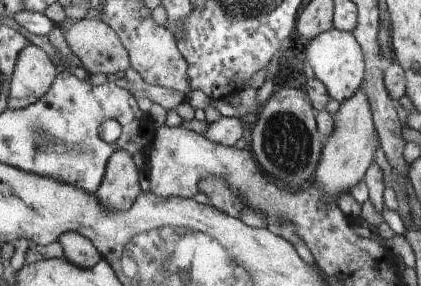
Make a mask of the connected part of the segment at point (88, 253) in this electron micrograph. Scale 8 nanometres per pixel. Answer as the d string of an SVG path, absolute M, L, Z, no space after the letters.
M66 232L58 239L64 250L64 258L83 269L91 269L102 261L102 255L94 243L79 232Z

